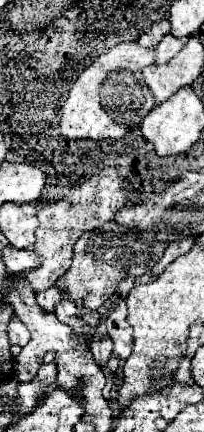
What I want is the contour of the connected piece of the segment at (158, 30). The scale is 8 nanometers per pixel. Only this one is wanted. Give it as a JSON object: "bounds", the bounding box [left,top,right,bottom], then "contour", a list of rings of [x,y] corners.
{"bounds":[140,18,170,46],"contour":[[[168,18],[162,20],[162,22],[158,22],[158,24],[154,24],[154,26],[148,30],[148,34],[144,34],[144,36],[140,38],[140,44],[142,44],[142,46],[156,46],[166,32],[170,32],[170,22],[168,22]]]}

